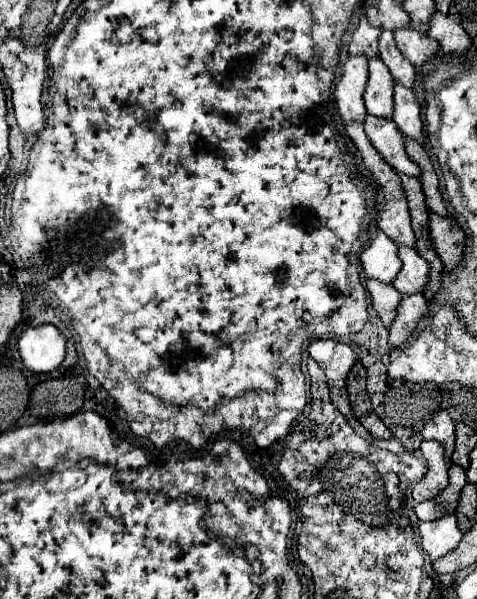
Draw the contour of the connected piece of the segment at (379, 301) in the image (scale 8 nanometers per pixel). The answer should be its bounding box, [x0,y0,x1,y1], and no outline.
[367,280,403,328]

